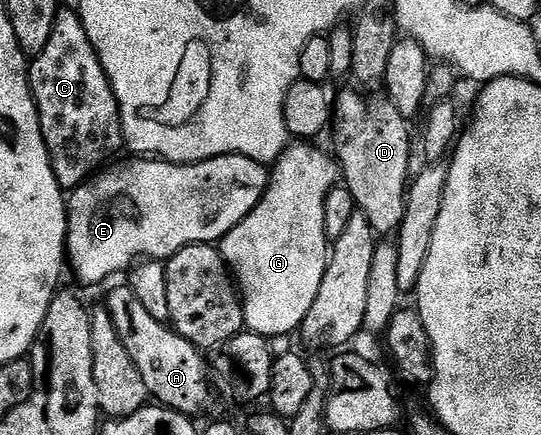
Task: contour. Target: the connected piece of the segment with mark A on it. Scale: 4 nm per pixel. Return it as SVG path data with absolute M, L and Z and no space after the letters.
M121 285L110 293L107 310L115 321L115 329L119 329L119 341L123 341L127 353L131 353L131 361L135 361L135 369L139 369L150 396L162 407L196 416L196 411L209 399L211 371L207 359L201 356L204 354L172 326L155 321L155 317L139 305L139 297L135 297L128 285Z

